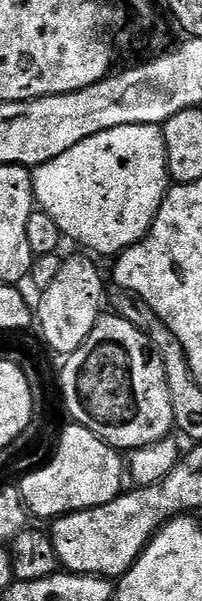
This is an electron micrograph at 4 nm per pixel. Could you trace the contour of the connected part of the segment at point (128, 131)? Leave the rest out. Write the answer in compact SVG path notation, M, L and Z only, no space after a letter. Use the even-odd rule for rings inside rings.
M157 124L117 126L113 130L93 134L93 138L77 142L77 146L65 150L65 154L57 154L57 158L40 164L31 172L31 181L36 205L49 214L53 222L57 222L68 241L91 244L96 257L114 258L146 238L161 202L167 197L169 177L162 127Z

